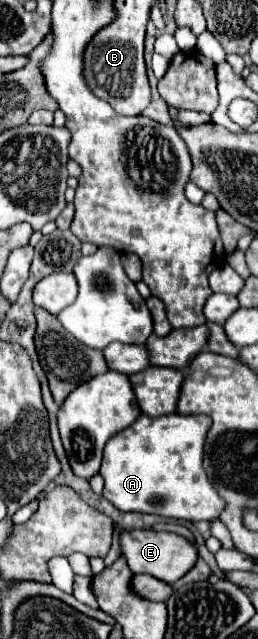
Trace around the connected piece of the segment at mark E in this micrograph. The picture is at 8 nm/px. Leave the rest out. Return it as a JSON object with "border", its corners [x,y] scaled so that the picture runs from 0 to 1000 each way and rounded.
{"border":[[[477,828],[461,834],[469,869],[492,875],[492,884],[516,897],[578,897],[655,915],[702,906],[764,878],[764,859],[702,837],[647,831],[585,831],[585,828]]]}

